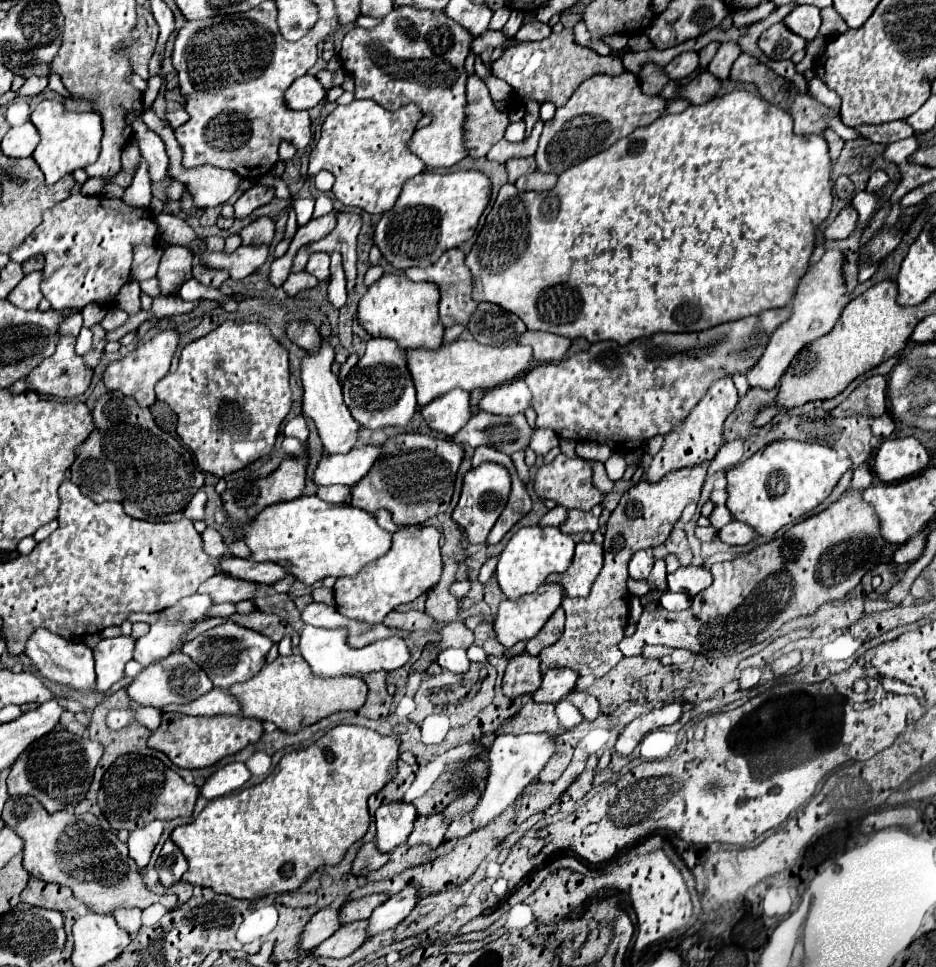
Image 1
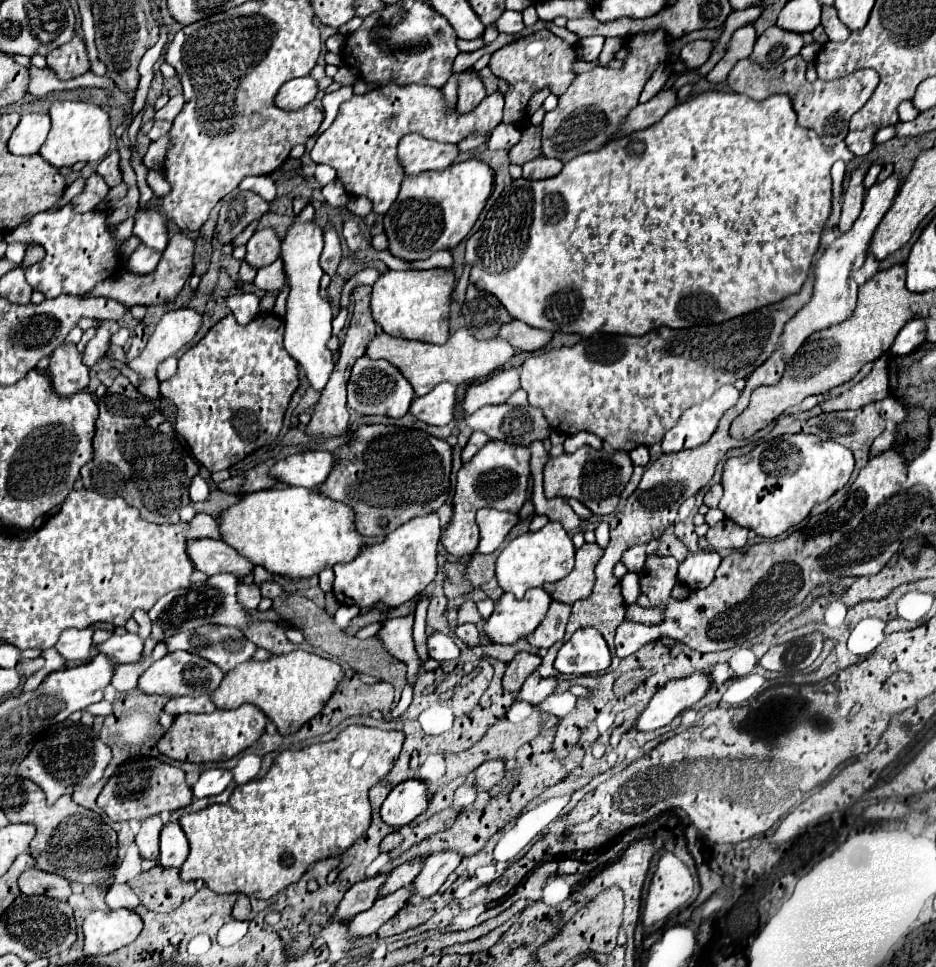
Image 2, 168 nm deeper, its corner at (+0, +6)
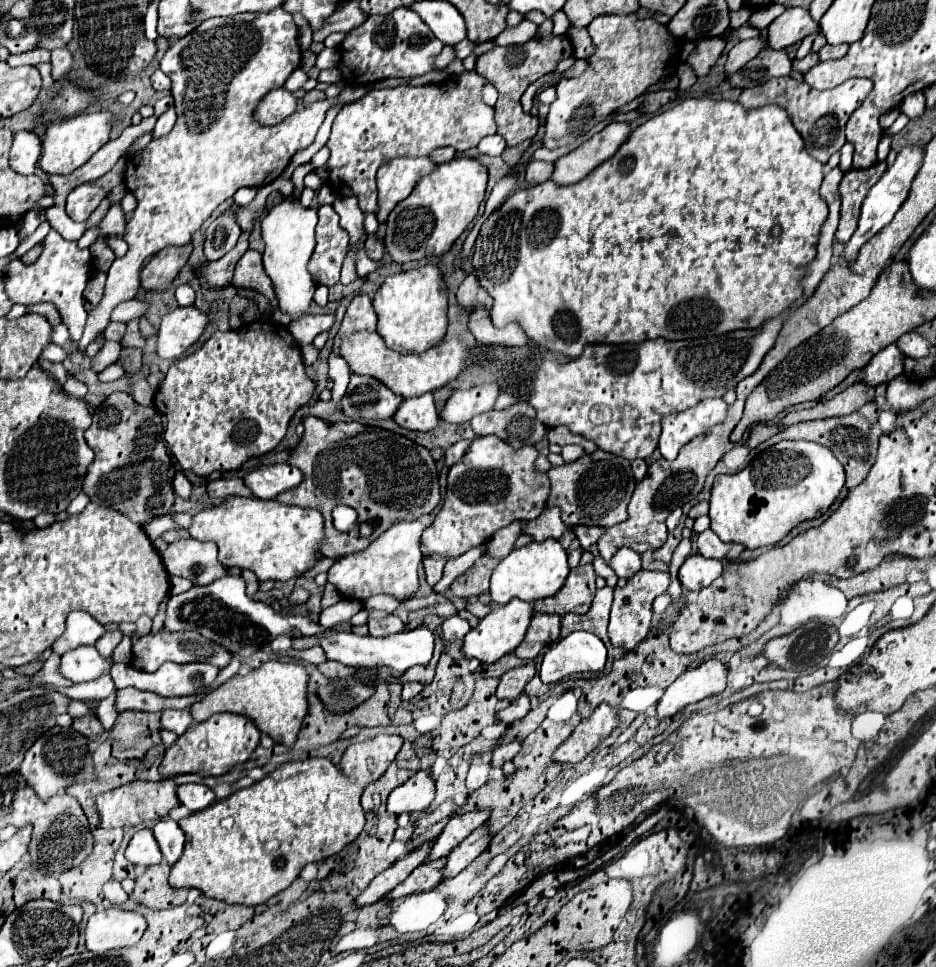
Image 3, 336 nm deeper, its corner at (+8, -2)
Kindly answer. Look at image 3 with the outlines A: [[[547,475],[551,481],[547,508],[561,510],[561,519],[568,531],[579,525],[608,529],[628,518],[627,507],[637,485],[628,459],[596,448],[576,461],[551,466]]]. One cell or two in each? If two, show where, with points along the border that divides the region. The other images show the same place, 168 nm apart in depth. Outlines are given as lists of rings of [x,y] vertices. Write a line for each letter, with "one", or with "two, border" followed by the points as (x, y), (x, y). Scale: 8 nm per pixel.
A: one

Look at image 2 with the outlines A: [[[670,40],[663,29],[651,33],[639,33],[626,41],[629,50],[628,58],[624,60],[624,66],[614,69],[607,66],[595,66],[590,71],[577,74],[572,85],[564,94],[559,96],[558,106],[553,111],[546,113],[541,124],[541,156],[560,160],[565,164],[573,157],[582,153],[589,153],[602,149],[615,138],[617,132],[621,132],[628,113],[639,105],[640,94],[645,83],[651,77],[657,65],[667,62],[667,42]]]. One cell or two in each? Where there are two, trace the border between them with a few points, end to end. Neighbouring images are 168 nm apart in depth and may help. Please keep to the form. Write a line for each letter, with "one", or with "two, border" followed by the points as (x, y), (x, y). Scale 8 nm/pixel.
A: one

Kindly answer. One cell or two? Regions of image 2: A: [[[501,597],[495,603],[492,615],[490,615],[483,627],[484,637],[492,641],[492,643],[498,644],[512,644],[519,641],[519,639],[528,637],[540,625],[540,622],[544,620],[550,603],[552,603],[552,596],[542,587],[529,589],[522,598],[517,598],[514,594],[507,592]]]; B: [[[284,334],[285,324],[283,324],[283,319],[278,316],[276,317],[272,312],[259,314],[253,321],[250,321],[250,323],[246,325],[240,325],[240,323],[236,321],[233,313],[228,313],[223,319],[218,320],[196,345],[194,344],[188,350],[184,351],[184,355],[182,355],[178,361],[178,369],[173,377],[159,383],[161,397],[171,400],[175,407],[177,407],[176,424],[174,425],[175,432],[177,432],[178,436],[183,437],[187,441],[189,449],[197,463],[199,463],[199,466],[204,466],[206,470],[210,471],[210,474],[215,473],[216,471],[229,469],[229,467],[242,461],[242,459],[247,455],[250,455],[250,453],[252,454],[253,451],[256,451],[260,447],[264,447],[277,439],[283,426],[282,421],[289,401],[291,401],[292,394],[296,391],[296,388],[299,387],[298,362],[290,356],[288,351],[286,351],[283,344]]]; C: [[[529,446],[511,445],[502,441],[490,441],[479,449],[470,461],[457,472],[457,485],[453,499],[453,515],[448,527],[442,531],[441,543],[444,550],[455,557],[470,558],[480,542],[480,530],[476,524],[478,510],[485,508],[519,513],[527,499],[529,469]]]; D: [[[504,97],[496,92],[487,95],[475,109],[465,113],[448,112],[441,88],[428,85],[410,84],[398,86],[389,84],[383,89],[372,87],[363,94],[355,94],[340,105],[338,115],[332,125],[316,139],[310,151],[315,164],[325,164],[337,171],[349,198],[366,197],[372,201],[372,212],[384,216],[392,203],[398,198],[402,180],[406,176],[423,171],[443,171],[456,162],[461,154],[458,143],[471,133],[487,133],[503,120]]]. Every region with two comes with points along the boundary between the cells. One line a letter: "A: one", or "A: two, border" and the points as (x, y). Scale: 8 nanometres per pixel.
A: one
B: one
C: one
D: two, border (457, 144), (432, 139), (415, 131), (407, 133), (396, 147), (397, 157), (406, 175)

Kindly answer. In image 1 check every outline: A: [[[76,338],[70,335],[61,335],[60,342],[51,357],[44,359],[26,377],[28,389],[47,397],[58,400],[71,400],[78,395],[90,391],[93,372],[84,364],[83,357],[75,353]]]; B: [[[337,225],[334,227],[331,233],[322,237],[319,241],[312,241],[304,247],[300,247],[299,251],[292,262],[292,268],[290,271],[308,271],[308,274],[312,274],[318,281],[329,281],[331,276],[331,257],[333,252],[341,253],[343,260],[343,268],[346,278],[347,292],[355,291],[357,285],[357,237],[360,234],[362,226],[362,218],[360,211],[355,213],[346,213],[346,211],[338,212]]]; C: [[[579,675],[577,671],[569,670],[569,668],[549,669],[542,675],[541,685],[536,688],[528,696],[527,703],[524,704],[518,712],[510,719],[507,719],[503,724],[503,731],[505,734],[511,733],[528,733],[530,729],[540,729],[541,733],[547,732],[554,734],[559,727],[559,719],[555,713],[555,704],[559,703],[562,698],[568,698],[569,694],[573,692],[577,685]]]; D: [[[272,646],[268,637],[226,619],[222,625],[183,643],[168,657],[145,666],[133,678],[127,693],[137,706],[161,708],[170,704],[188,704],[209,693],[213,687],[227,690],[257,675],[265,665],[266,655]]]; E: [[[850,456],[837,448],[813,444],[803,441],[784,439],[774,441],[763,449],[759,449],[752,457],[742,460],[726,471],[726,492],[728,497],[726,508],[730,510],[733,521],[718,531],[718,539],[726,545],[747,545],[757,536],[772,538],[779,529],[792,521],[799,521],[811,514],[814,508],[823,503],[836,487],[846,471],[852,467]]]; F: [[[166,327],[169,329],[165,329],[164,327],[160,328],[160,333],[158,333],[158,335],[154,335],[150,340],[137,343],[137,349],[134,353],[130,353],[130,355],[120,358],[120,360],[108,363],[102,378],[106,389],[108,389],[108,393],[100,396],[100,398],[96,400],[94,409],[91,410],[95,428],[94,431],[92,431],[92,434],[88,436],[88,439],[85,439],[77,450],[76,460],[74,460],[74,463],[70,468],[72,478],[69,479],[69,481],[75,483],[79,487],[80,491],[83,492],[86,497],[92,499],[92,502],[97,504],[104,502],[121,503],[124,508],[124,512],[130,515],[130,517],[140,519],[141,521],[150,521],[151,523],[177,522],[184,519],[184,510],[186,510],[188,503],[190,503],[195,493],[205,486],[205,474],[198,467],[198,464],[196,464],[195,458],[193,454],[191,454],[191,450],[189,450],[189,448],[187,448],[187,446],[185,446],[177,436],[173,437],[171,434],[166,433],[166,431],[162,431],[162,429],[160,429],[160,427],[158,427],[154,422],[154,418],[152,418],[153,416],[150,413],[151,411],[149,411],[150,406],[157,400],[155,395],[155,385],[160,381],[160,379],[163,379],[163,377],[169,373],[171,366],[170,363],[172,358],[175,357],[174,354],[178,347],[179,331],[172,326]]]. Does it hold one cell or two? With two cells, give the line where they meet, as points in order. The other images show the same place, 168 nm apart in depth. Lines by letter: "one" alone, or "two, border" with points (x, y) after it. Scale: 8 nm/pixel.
A: one
B: two, border (329, 254), (325, 251), (313, 252), (307, 258), (305, 269)
C: two, border (528, 697), (535, 702), (554, 704)
D: two, border (179, 651), (187, 654), (203, 670), (214, 686)
E: two, border (733, 520), (739, 520), (747, 524), (757, 535)
F: two, border (108, 392), (117, 389), (123, 394), (131, 396), (141, 406), (148, 408)

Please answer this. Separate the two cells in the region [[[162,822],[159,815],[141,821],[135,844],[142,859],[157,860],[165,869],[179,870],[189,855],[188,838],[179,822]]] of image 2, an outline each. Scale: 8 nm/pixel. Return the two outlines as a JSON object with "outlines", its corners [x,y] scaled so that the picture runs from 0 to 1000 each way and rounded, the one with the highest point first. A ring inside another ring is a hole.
{"outlines":[[[[163,843],[150,850],[149,858],[144,859],[144,873],[150,880],[150,886],[158,889],[169,889],[171,882],[171,860],[175,851],[170,843]]],[[[191,850],[177,851],[171,860],[171,882],[168,891],[176,899],[194,897],[202,884],[201,867]]]]}

